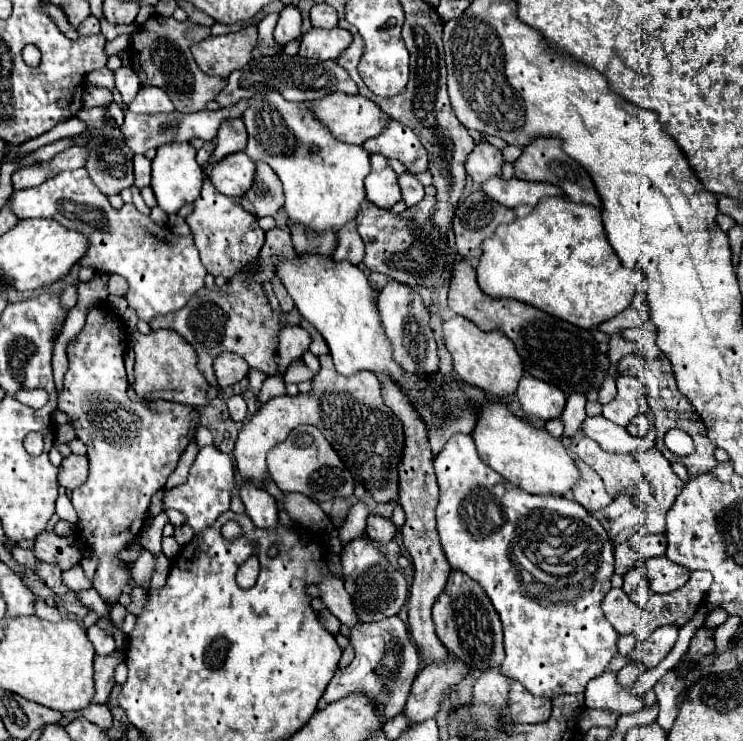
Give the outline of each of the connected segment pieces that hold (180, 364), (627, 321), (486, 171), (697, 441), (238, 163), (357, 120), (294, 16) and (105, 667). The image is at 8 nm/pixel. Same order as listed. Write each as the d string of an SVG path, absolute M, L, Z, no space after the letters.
M135 328L129 330L129 342L135 350L135 392L145 400L167 400L179 404L207 406L205 392L209 388L207 380L197 372L197 354L193 348L183 344L181 336L171 330L153 330L151 334L139 334Z
M635 306L623 310L619 316L615 316L613 320L607 320L599 326L601 332L605 334L617 334L625 328L639 328L643 322L649 320L649 312L639 312Z
M477 144L473 148L473 152L469 154L469 160L465 162L467 174L475 180L475 182L485 182L487 178L495 176L501 172L505 160L499 148L491 146L491 144Z
M693 434L693 444L695 444L695 452L689 456L675 456L665 444L663 438L657 436L657 448L663 452L663 456L673 464L673 462L681 462L687 468L689 480L697 478L699 474L711 472L717 466L715 460L715 444L707 438L707 434Z
M237 152L225 158L221 164L209 162L205 166L205 172L207 172L207 178L221 194L245 196L247 190L253 186L257 168L255 168L255 162L245 152Z
M333 92L329 96L323 96L319 100L313 102L305 102L307 110L341 142L347 144L363 144L365 140L377 136L377 132L381 132L381 128L385 128L385 120L389 120L387 114L381 112L381 108L377 108L375 102L355 94L343 94L343 92Z
M285 6L275 26L275 40L279 46L287 46L299 36L301 36L301 14L295 6Z
M115 650L109 656L95 656L95 676L93 676L95 678L95 696L93 696L95 704L107 704L109 694L115 686L113 670L123 660L125 660L123 650Z

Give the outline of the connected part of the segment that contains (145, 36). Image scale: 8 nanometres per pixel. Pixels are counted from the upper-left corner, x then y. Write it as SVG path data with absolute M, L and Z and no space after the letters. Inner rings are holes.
M153 14L135 34L133 44L129 52L131 68L137 72L143 86L157 86L165 90L165 94L171 98L175 110L179 112L199 112L203 110L215 96L227 86L227 78L221 76L209 76L199 70L195 64L189 48L191 44L205 40L211 36L211 30L201 24L193 22L177 22L175 18L163 18L159 14Z

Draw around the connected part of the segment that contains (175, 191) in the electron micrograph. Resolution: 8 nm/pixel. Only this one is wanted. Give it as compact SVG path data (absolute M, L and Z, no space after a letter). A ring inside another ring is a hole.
M165 144L157 150L153 158L153 172L151 172L151 188L157 198L157 206L165 210L165 214L177 214L179 208L187 202L195 202L201 184L203 184L203 168L195 160L195 148L191 144Z

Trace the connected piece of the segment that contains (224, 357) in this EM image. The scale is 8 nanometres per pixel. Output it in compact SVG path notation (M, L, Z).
M221 352L213 362L213 370L215 370L215 376L219 380L219 386L227 388L227 386L233 386L247 376L249 364L233 352Z

